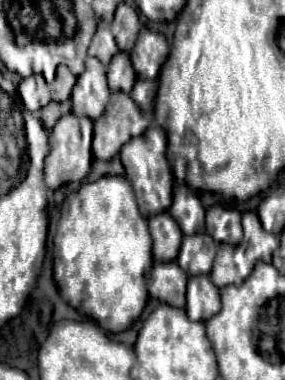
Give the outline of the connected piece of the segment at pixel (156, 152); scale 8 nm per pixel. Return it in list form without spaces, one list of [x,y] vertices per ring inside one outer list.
[[[150,127],[144,135],[130,139],[120,151],[122,165],[126,169],[126,177],[132,181],[136,199],[146,217],[166,211],[172,204],[174,177],[172,169],[166,161],[166,133],[160,127]]]

